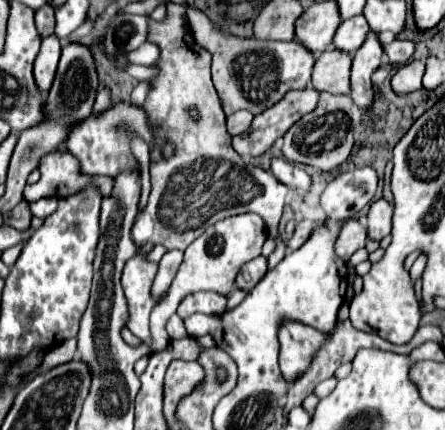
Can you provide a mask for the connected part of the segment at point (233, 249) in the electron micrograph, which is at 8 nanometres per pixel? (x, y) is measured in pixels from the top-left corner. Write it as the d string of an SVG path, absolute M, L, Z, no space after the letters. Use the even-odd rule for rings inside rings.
M243 213L235 217L227 217L223 221L217 221L205 233L189 247L185 249L183 263L175 275L169 291L164 299L161 299L153 311L151 311L151 339L149 339L149 353L163 351L170 343L167 335L166 324L170 317L176 313L178 305L195 291L215 291L221 295L229 295L229 291L235 285L235 277L243 263L255 259L261 255L261 247L267 239L267 227L265 221L255 213Z

